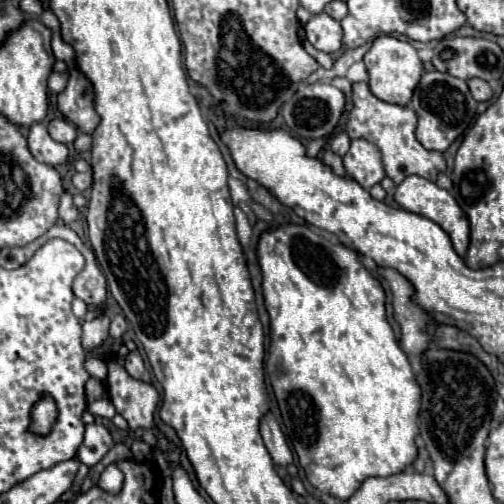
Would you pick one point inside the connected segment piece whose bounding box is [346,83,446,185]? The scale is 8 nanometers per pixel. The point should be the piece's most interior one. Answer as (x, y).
(392, 128)

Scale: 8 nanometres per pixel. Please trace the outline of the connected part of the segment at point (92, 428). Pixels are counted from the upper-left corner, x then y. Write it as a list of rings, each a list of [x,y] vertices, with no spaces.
[[[100,423],[86,425],[84,441],[78,449],[78,459],[82,463],[86,463],[88,467],[92,467],[106,455],[106,451],[110,447],[112,447],[112,435],[104,425],[100,425]]]

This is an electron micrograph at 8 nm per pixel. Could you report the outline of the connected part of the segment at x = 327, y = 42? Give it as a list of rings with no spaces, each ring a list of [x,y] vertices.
[[[326,13],[312,15],[312,19],[304,25],[308,41],[324,53],[336,53],[342,49],[342,29],[340,23],[334,21]]]

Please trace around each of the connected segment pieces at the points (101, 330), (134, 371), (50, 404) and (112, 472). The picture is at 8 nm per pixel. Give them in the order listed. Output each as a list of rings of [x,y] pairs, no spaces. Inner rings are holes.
[[[100,313],[90,323],[84,323],[82,325],[84,349],[94,349],[94,347],[102,345],[102,341],[108,337],[108,327],[110,327],[110,315],[108,313]]]
[[[136,349],[136,351],[130,351],[130,353],[126,355],[126,359],[124,359],[124,369],[126,369],[132,377],[136,377],[136,379],[142,377],[142,373],[144,373],[144,361],[142,361],[138,349]]]
[[[42,393],[30,411],[30,431],[46,437],[56,425],[56,419],[58,419],[56,401],[52,399],[52,395]]]
[[[114,463],[104,469],[104,473],[98,479],[98,485],[102,489],[106,489],[108,493],[118,493],[118,489],[122,487],[122,473],[118,471],[118,467]]]

